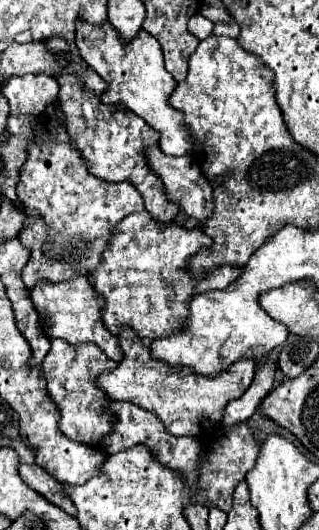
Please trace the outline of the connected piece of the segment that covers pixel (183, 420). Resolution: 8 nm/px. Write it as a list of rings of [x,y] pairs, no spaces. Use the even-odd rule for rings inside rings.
[[[122,329],[118,337],[120,349],[124,351],[124,361],[120,361],[114,371],[102,373],[98,377],[98,387],[104,389],[112,401],[130,401],[146,411],[154,411],[166,425],[166,431],[174,437],[196,437],[200,419],[218,423],[222,409],[226,409],[226,401],[242,397],[254,377],[256,363],[252,359],[236,361],[218,377],[196,377],[192,369],[170,369],[170,365],[154,361],[154,357],[150,357],[150,347],[144,345],[134,329]]]

